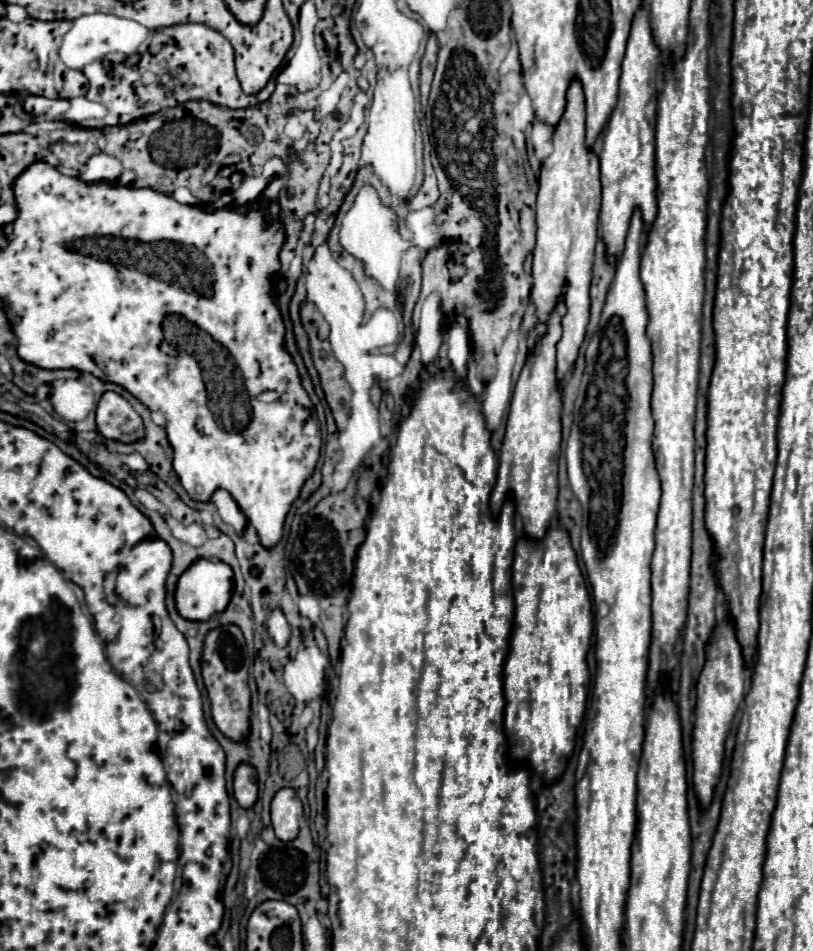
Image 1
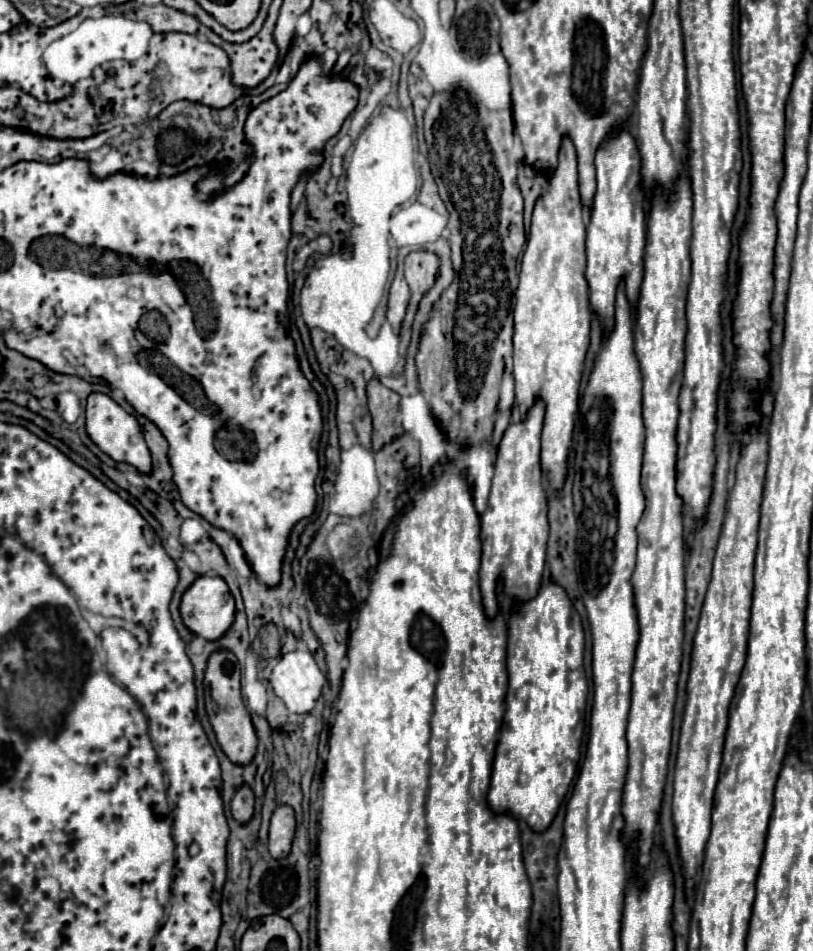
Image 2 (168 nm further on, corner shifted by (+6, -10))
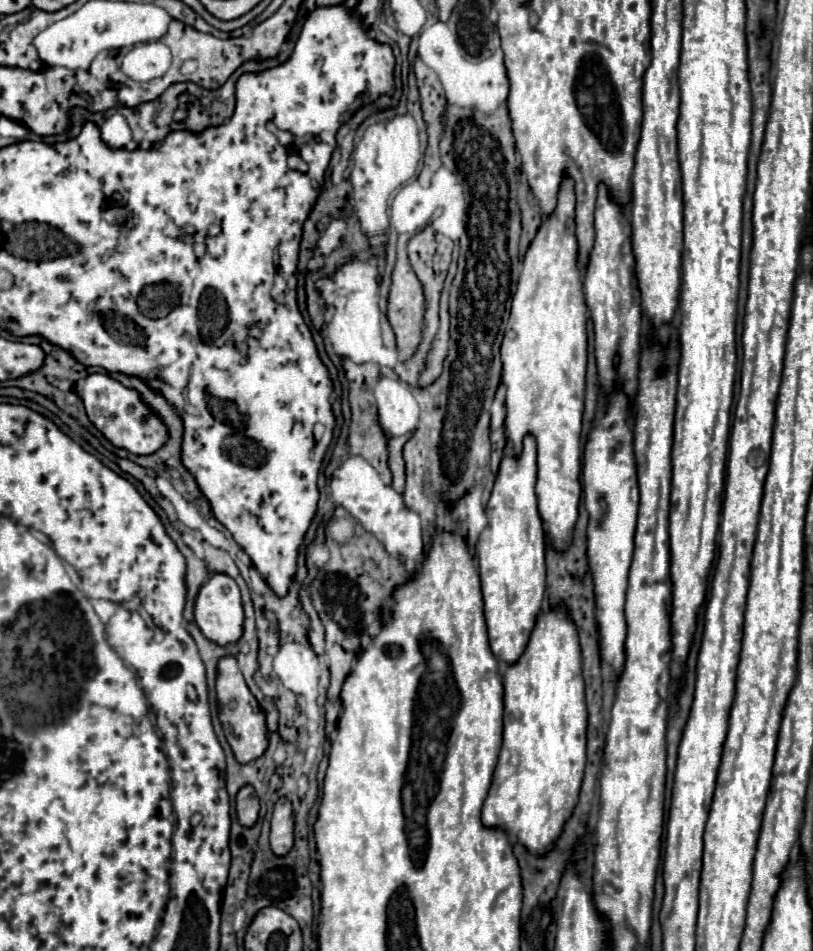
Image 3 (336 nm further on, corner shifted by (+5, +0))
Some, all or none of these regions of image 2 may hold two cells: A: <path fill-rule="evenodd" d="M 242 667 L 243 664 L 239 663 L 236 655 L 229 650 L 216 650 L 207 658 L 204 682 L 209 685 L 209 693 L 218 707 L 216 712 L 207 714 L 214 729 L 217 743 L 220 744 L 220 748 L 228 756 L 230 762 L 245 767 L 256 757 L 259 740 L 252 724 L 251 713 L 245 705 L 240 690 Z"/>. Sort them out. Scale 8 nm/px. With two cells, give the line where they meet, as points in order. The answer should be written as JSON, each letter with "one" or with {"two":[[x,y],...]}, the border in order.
{"A":"one"}

